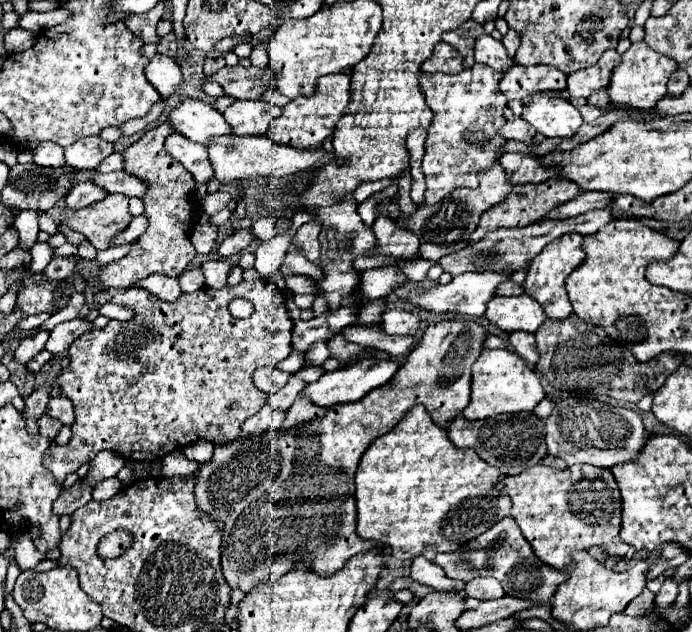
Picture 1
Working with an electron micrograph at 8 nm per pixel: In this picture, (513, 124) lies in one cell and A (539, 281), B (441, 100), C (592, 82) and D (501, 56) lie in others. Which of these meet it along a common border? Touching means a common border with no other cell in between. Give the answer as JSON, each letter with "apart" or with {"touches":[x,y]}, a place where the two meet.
{"A":"apart","B":{"touches":[503,124]},"C":"apart","D":"apart"}

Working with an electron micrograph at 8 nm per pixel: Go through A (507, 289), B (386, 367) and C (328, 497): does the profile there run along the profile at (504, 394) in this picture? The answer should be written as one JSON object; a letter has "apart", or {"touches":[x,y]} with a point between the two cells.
{"A":"apart","B":"apart","C":{"touches":[471,381]}}

